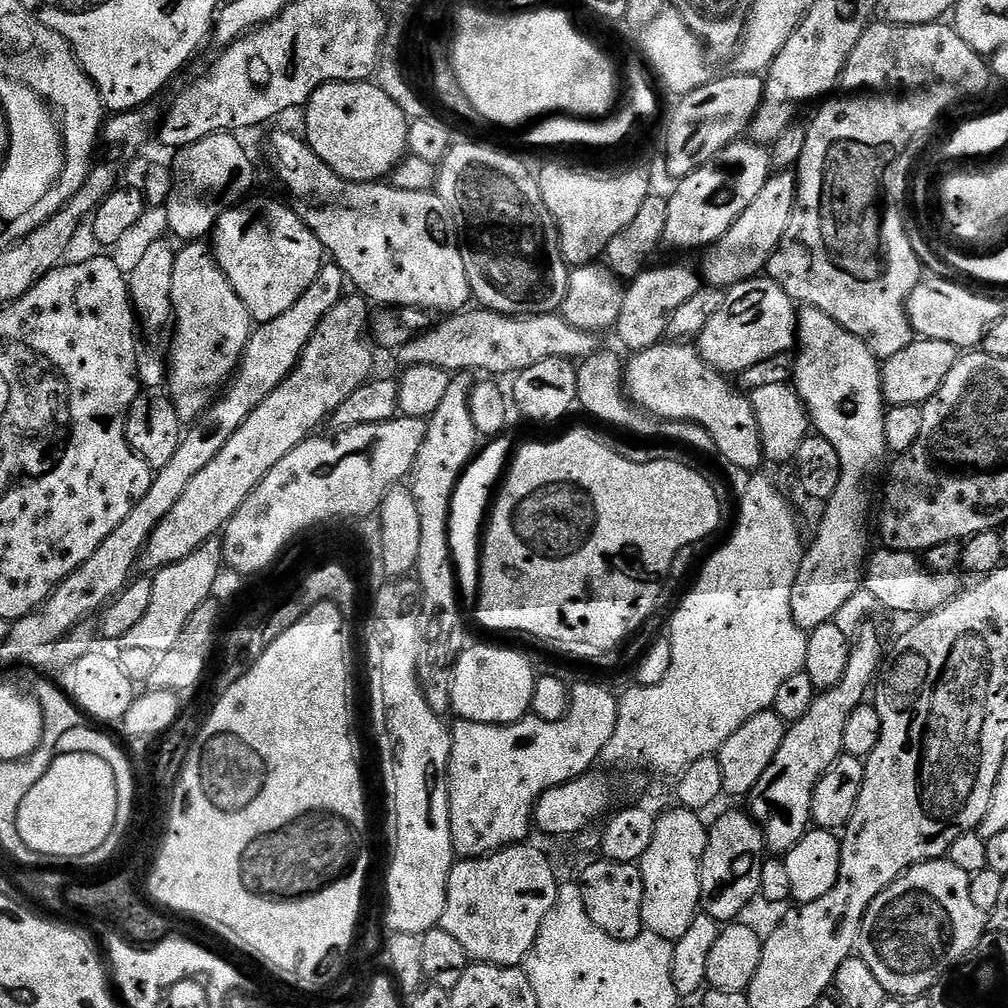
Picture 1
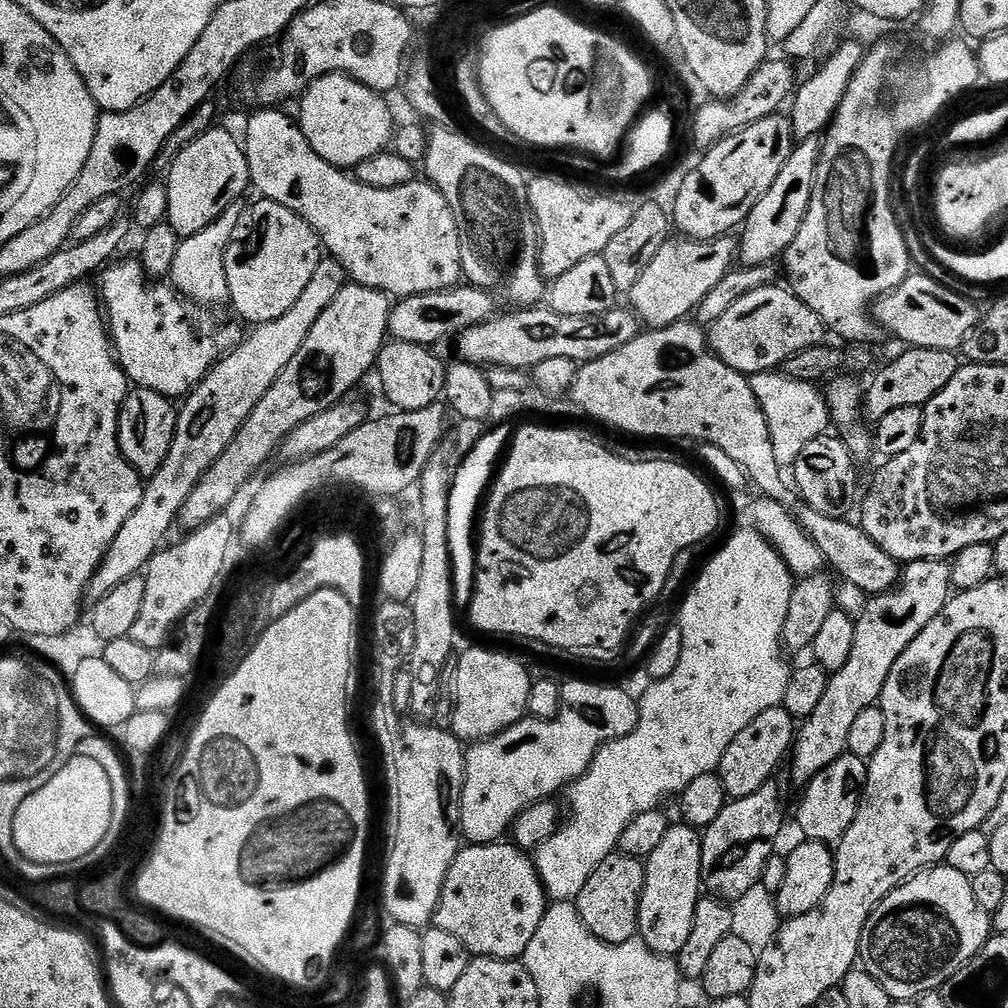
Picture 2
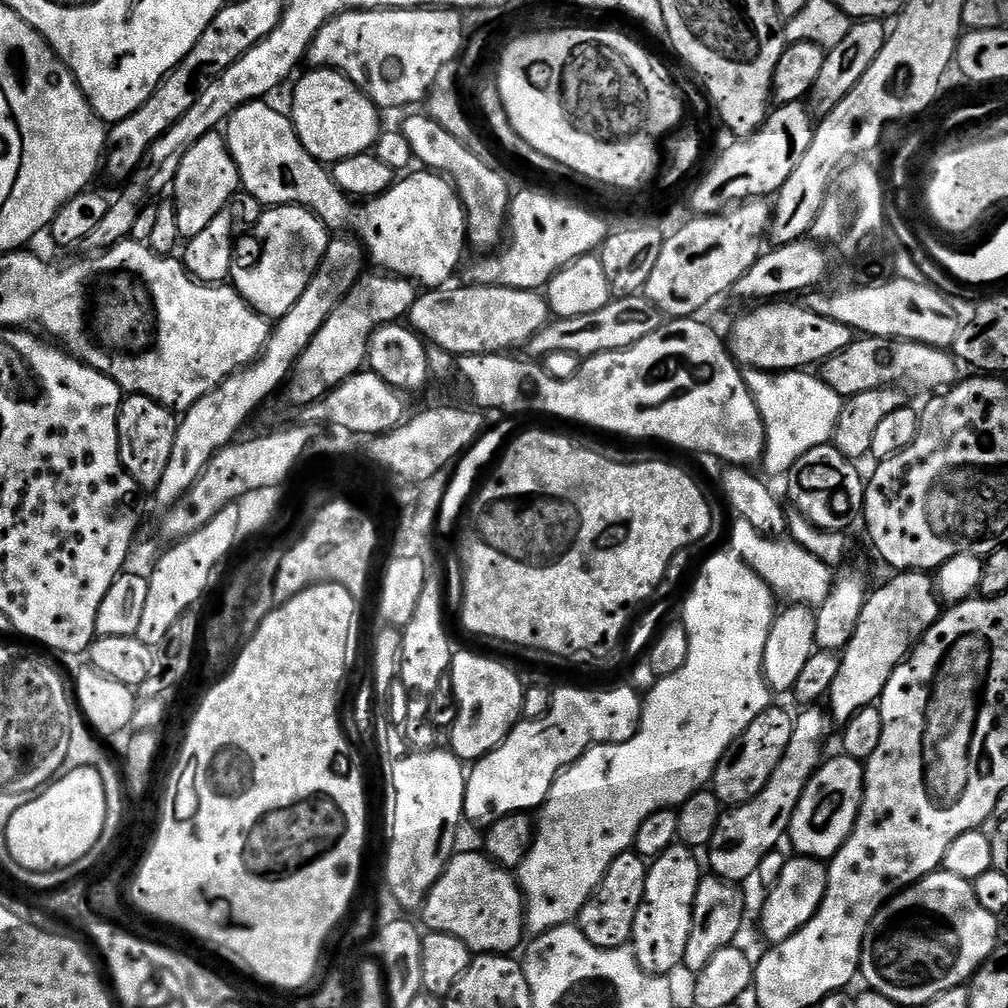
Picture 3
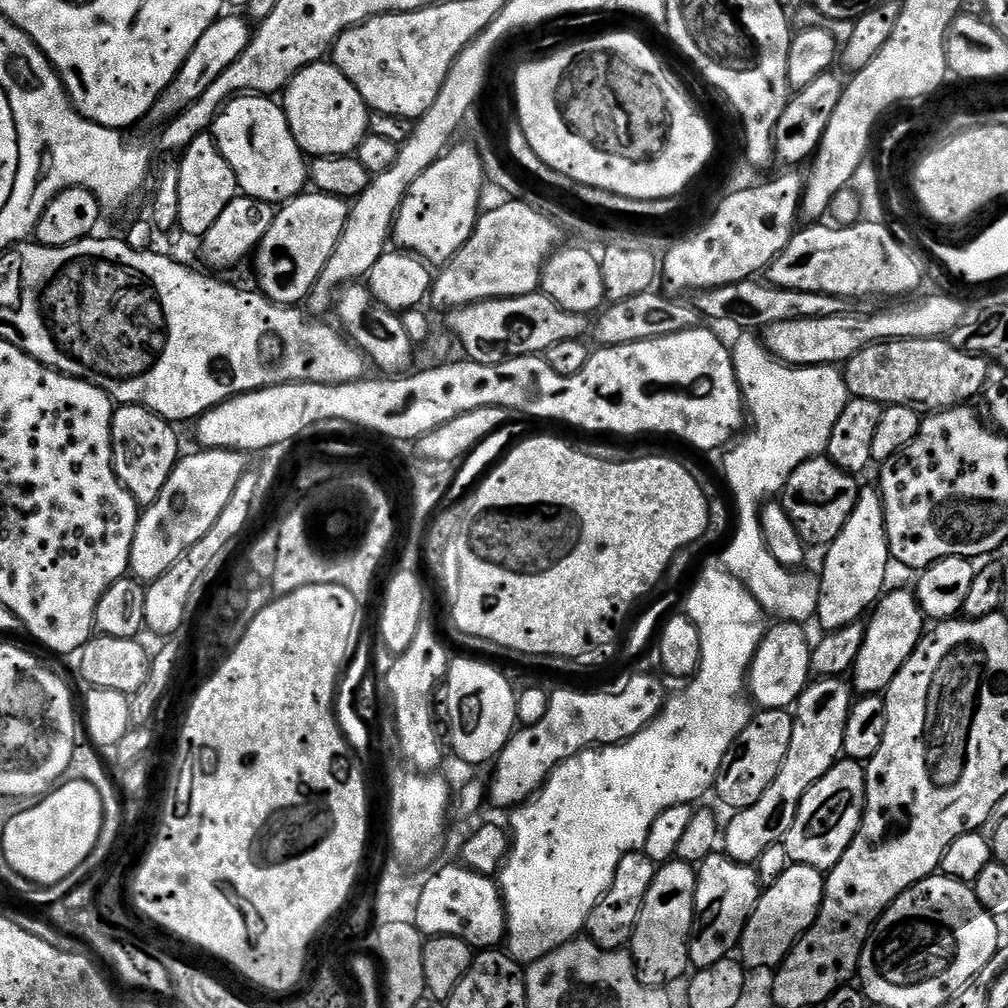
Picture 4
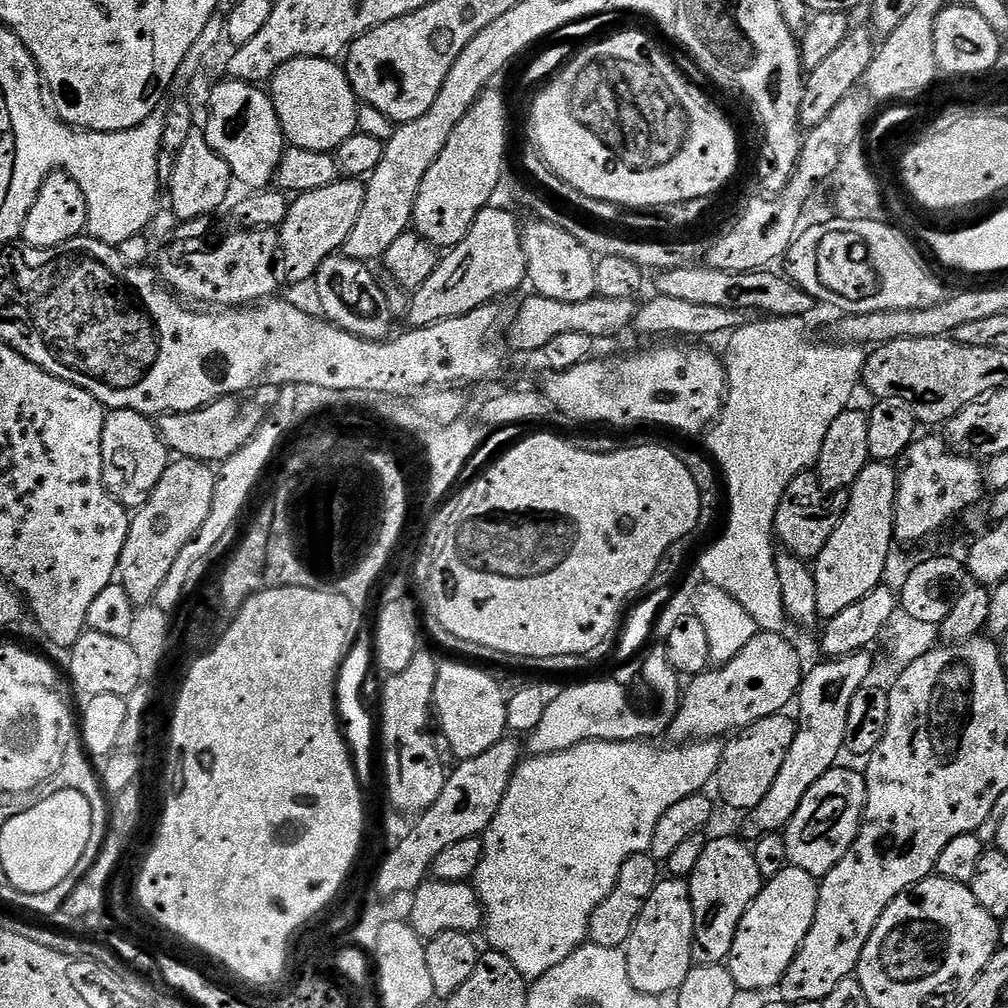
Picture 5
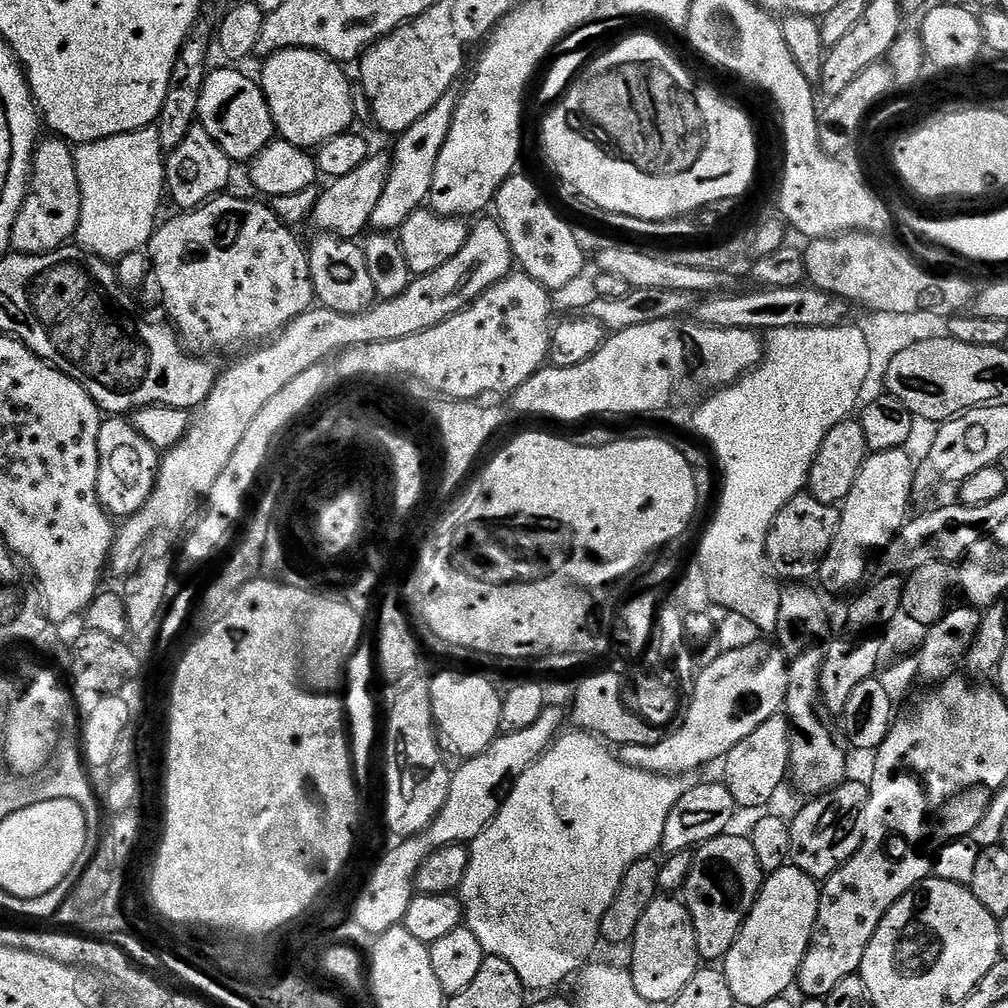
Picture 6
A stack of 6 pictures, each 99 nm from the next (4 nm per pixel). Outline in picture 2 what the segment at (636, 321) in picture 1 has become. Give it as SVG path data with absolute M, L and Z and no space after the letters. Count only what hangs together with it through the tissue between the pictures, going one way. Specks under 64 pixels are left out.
M730 236L714 241L687 238L669 240L658 250L653 261L646 266L645 273L638 278L638 282L628 293L629 307L649 329L677 324L699 308L702 300L710 294L710 290L731 271L737 254L737 241Z

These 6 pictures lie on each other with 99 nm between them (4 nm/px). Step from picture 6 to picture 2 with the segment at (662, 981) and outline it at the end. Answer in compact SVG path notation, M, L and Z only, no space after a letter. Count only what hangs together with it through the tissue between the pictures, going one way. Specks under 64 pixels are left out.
M676 822L666 830L666 838L662 838L658 850L646 857L638 936L659 956L679 957L690 938L690 930L694 930L694 910L702 898L701 839L697 829Z

